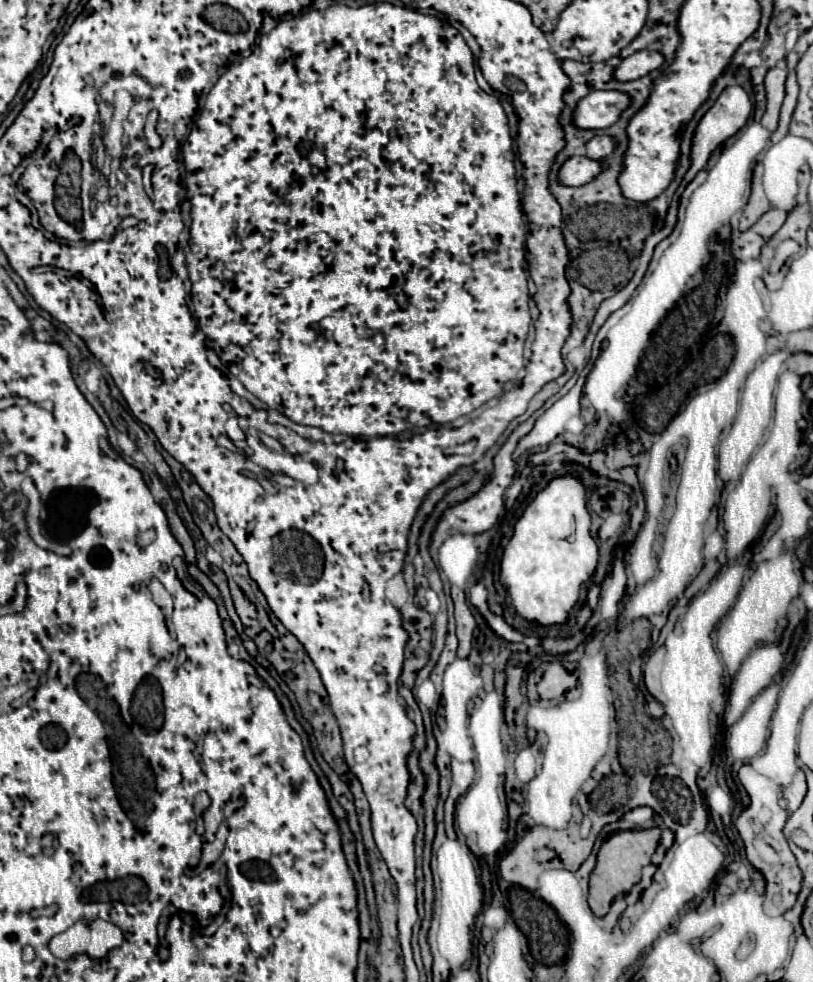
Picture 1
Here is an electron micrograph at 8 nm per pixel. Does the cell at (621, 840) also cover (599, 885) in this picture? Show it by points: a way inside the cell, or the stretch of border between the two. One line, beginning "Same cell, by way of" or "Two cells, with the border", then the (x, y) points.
Same cell, by way of (616, 863)

